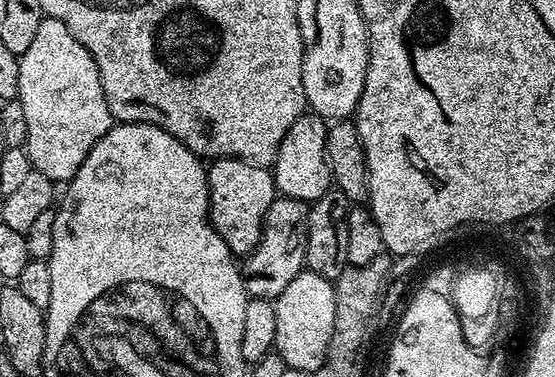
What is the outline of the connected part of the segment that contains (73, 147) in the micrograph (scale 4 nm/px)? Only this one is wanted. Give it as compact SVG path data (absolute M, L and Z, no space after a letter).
M45 16L41 24L37 24L37 33L33 35L29 48L19 55L17 100L21 108L25 108L25 125L29 128L25 149L31 169L41 172L41 176L56 184L71 181L77 168L85 164L85 156L89 156L93 144L97 144L97 140L101 140L101 136L105 136L105 132L109 132L113 125L109 104L101 88L101 76L89 48L85 48L85 44L81 44L81 40L77 40L77 36L73 36L73 32L69 32L69 28L65 28L65 24L56 18Z

